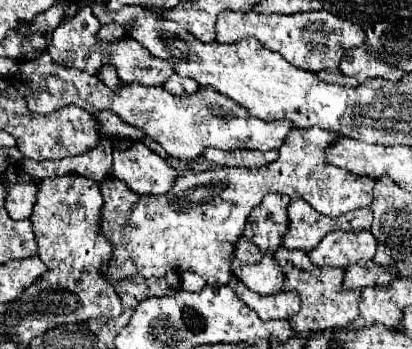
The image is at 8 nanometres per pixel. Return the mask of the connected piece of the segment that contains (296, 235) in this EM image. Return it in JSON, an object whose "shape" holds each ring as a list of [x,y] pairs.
{"shape":[[[291,199],[287,215],[289,215],[289,227],[287,233],[283,235],[281,243],[283,249],[315,249],[319,241],[335,229],[353,231],[359,229],[359,225],[361,229],[367,229],[371,227],[373,221],[373,213],[369,213],[369,207],[355,209],[339,217],[327,217],[317,213],[311,205],[307,205],[307,201],[301,199]]]}

